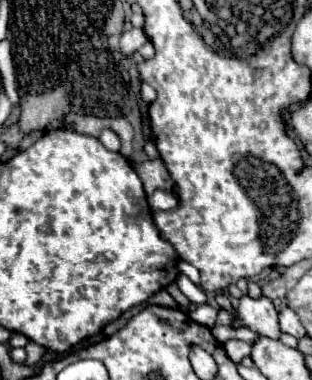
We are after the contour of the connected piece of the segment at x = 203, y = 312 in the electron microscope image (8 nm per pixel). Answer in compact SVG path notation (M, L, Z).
M200 305L196 311L192 311L190 313L190 317L194 319L194 321L198 321L198 319L216 319L216 309L214 307L210 307L210 305Z

